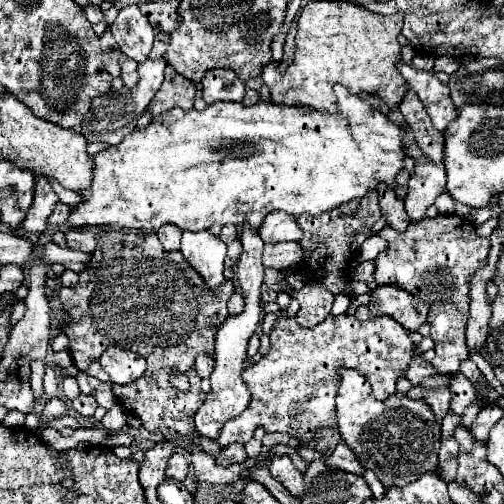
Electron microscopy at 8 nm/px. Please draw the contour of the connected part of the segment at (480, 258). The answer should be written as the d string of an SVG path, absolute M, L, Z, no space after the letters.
M442 213L432 219L424 217L418 223L410 223L404 233L386 225L378 235L388 241L388 249L376 257L376 283L396 285L428 305L430 337L436 351L432 365L440 375L458 373L460 363L468 359L464 329L470 317L470 279L476 269L486 265L490 239L478 237L472 221Z

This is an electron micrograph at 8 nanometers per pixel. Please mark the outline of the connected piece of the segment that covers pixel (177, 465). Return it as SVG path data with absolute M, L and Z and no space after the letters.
M174 453L168 461L168 467L166 467L166 475L170 479L176 479L176 481L184 481L186 475L188 475L188 459L182 455L182 453Z

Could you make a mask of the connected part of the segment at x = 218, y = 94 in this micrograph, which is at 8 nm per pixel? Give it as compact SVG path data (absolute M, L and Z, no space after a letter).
M210 69L202 79L202 91L206 103L242 101L244 83L230 69Z

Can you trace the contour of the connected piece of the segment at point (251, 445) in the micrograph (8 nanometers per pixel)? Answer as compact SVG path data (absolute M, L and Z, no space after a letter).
M258 427L256 429L256 433L254 433L254 437L244 445L246 447L246 453L248 453L248 457L250 459L258 459L258 455L262 453L262 437L264 437L264 429L262 427Z

